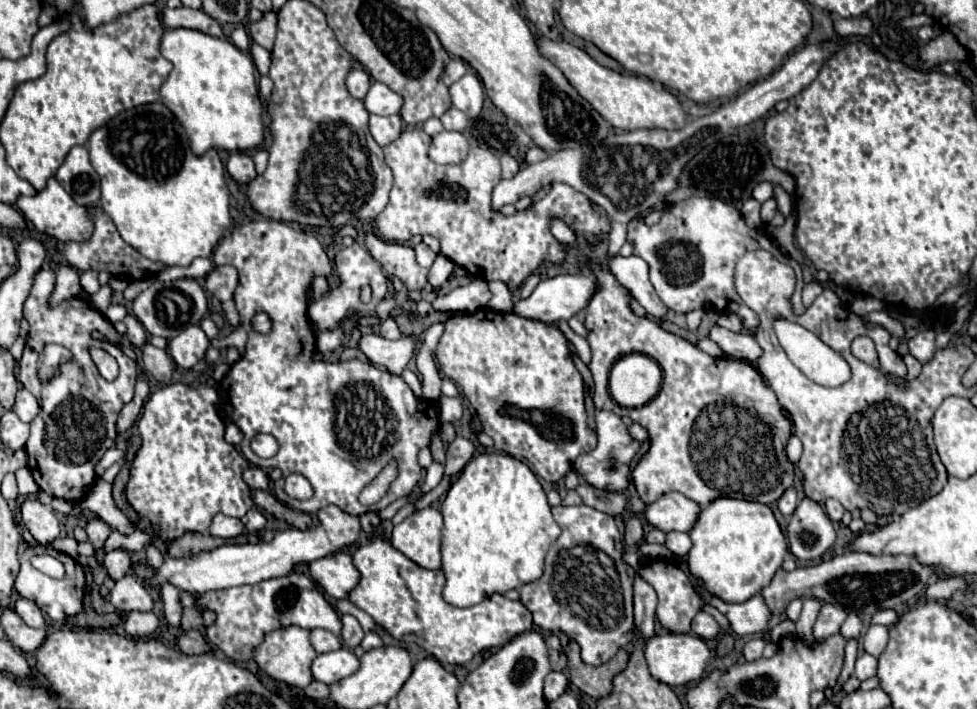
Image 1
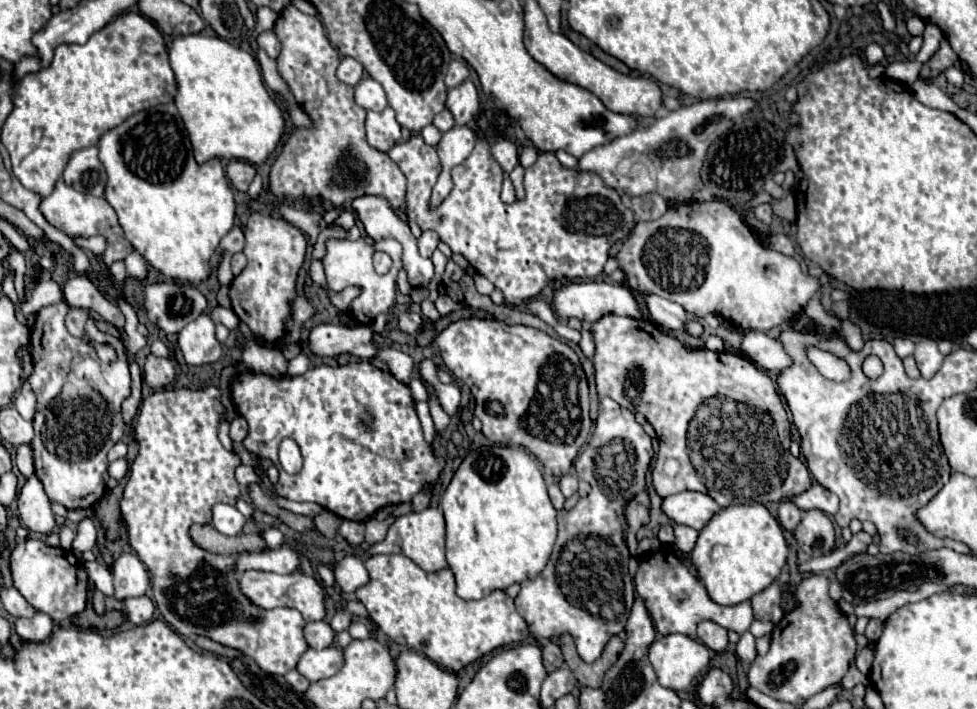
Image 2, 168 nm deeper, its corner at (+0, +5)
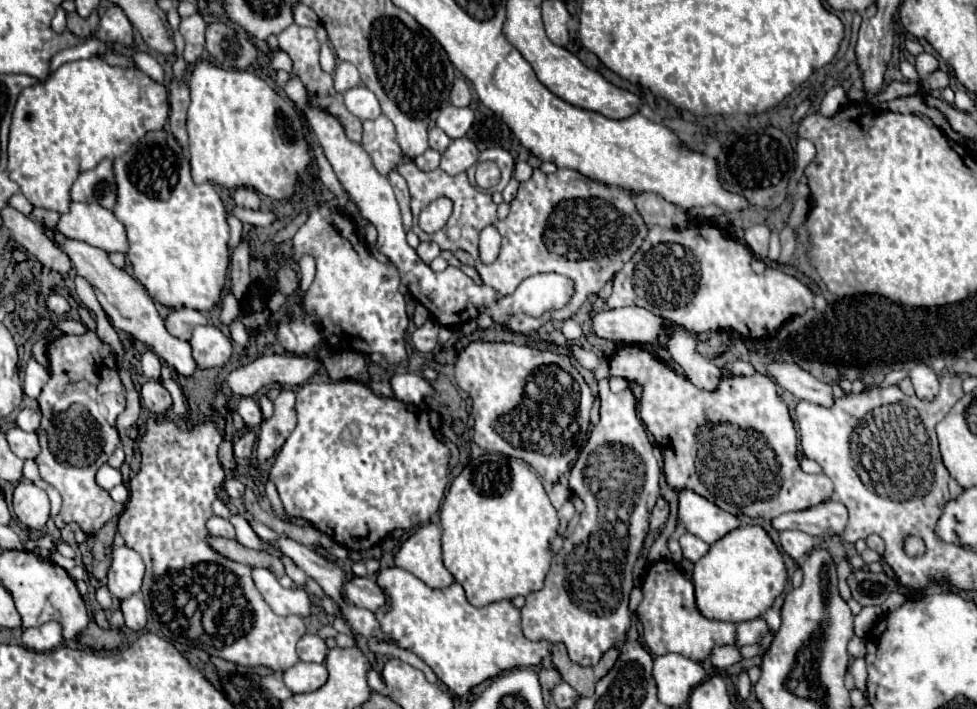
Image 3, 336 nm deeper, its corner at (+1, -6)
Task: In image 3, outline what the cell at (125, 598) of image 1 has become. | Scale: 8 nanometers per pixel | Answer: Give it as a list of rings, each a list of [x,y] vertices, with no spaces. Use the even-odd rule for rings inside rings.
[[[114,545],[112,547],[112,565],[108,571],[108,589],[114,597],[124,601],[126,597],[140,593],[144,579],[144,563],[142,557],[124,547],[124,545]]]

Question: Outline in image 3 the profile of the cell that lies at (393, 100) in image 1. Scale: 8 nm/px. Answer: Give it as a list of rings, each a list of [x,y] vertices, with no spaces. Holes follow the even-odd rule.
[[[364,85],[348,89],[344,93],[344,103],[346,103],[348,111],[352,115],[356,115],[360,121],[376,119],[376,117],[382,115],[382,109],[380,109],[380,103],[378,103],[376,95],[370,89],[366,89]]]

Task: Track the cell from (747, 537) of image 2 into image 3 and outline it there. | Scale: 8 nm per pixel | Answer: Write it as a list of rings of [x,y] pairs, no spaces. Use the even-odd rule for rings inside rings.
[[[740,525],[710,545],[706,557],[694,565],[696,603],[704,617],[742,623],[764,615],[784,591],[786,565],[770,535],[760,525]]]

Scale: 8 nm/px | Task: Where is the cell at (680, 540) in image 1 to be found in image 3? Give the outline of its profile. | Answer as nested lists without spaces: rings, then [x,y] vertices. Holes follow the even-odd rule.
[[[684,533],[680,539],[680,547],[682,547],[682,553],[684,553],[684,559],[688,561],[698,561],[702,555],[706,555],[706,551],[710,549],[708,543],[704,543],[702,539],[698,539],[696,535],[692,533]]]

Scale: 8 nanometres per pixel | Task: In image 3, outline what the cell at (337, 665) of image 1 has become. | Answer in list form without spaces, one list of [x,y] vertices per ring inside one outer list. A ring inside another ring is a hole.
[[[300,661],[284,673],[284,683],[294,693],[310,693],[320,689],[328,681],[328,669],[324,663]]]

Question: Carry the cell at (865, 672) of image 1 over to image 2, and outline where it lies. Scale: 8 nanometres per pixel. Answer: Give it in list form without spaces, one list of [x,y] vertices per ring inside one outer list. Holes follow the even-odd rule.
[[[865,646],[865,648],[857,654],[857,658],[855,658],[855,666],[857,666],[863,674],[867,674],[867,672],[871,670],[871,662],[873,662],[873,650],[871,650],[869,646]]]

